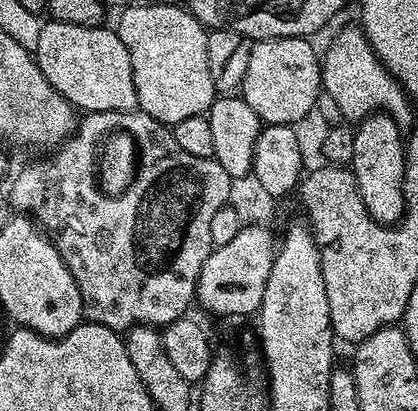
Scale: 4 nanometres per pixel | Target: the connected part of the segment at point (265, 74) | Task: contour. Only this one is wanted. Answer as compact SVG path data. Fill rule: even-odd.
M283 36L273 40L255 41L250 50L250 67L246 69L246 78L239 91L244 97L246 106L258 114L258 118L265 125L290 124L299 125L299 120L304 120L313 114L317 107L317 100L321 96L321 57L311 48L309 41L303 36Z

